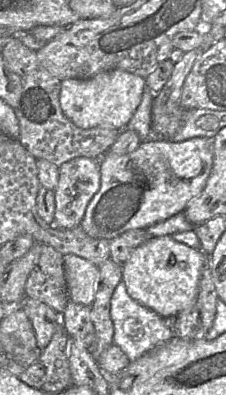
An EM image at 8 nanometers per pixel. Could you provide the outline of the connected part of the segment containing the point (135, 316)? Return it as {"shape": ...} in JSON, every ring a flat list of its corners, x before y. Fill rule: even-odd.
{"shape":[[123,281,113,291,110,314,114,327,113,344,118,346,130,361,137,360,156,346,171,340,175,335,169,319,162,318,130,297]]}

